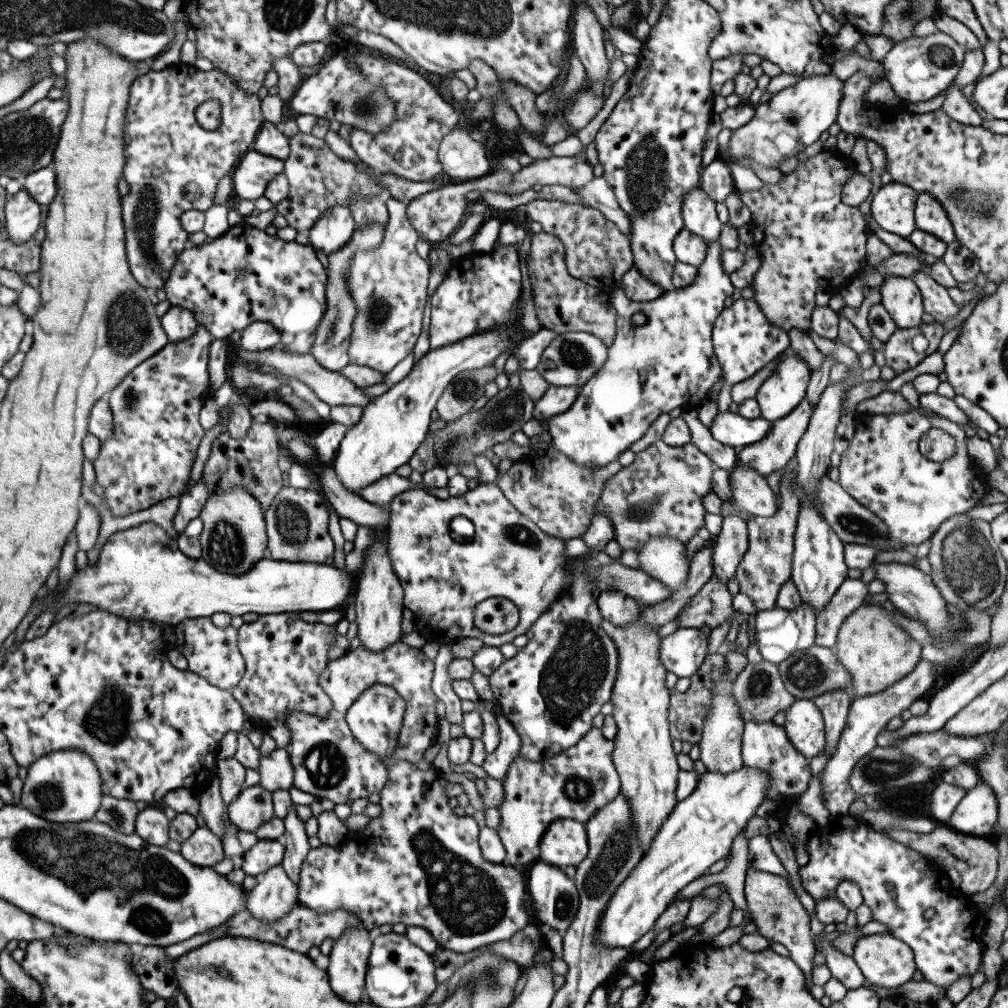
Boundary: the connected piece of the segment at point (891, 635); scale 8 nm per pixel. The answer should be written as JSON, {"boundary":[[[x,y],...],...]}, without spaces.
{"boundary":[[[862,603],[841,623],[836,634],[834,650],[837,660],[845,671],[849,671],[851,688],[848,698],[873,695],[891,687],[905,677],[919,662],[922,645],[913,640],[884,605]]]}

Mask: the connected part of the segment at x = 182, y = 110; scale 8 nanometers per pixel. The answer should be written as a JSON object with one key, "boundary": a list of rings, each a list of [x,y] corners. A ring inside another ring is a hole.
{"boundary":[[[179,61],[163,70],[139,75],[130,86],[125,112],[122,177],[127,182],[128,192],[119,198],[119,202],[127,268],[135,282],[144,289],[162,288],[177,256],[188,247],[189,234],[181,228],[181,214],[191,209],[205,212],[212,206],[217,180],[226,172],[231,172],[242,155],[251,148],[263,122],[260,100],[256,94],[241,90],[236,82],[216,68],[201,71],[192,64]],[[211,99],[217,99],[220,104],[220,125],[215,130],[203,130],[195,120],[194,110],[204,100]],[[187,184],[195,184],[199,188],[199,194],[195,194],[193,200],[183,200]]]}

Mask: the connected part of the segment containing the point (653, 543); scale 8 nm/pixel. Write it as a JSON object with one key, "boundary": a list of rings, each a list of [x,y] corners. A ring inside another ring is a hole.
{"boundary":[[[668,536],[650,538],[635,553],[641,570],[659,580],[671,593],[686,581],[689,560],[684,558],[686,545],[680,540]]]}

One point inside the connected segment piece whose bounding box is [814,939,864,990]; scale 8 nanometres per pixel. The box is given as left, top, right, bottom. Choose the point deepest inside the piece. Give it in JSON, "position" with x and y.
{"position":[843,968]}

